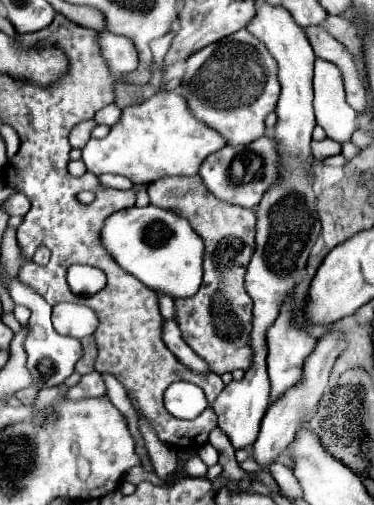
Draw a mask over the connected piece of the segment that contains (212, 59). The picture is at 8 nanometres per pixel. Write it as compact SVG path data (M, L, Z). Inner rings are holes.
M240 30L218 44L198 50L186 60L182 96L186 98L190 112L206 126L220 132L228 146L246 146L266 134L264 120L274 112L280 96L276 72L276 60L266 46L248 30Z

